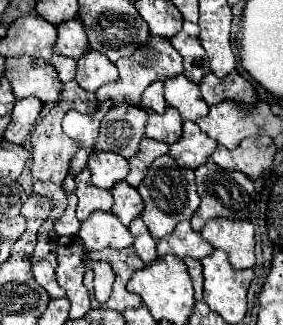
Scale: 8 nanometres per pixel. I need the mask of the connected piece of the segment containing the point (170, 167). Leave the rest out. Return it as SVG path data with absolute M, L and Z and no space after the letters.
M159 156L157 160L151 162L147 176L141 180L141 184L137 186L141 198L143 198L143 212L141 212L141 220L145 222L145 226L149 228L151 236L155 240L167 236L169 232L173 232L175 224L181 220L191 220L193 212L197 210L199 204L199 194L197 194L197 184L195 184L195 174L189 168L179 166L171 156Z

